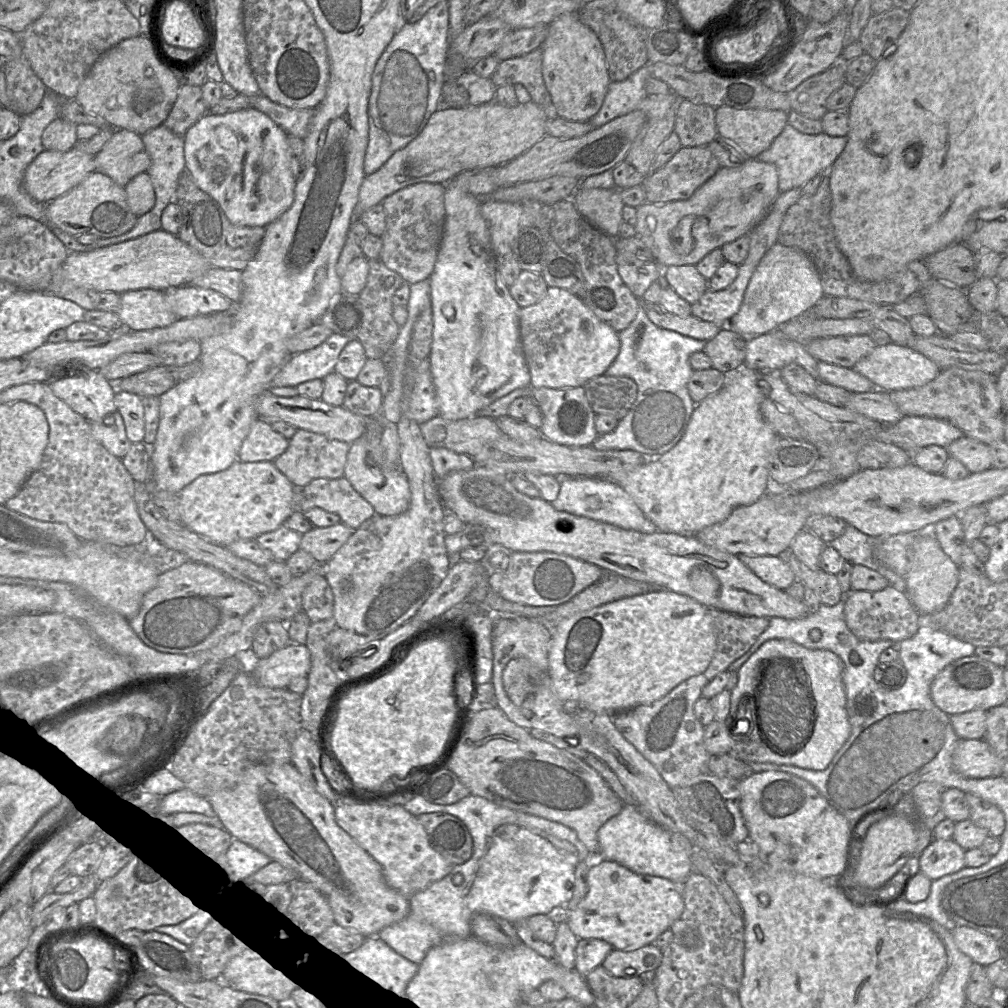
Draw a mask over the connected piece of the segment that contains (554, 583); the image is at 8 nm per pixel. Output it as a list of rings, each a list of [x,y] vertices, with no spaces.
[[[509,552],[510,562],[507,569],[489,571],[490,591],[503,599],[533,607],[558,606],[569,601],[587,587],[598,582],[603,576],[602,568],[554,552]]]

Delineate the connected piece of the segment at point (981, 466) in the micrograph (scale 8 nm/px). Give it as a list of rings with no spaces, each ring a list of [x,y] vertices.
[[[963,436],[953,441],[947,450],[949,455],[960,461],[970,473],[981,473],[992,468],[989,445]]]

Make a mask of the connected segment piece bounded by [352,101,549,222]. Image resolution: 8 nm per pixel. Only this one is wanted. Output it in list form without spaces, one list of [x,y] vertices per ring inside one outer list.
[[[496,101],[464,107],[440,106],[410,143],[393,153],[378,170],[364,177],[352,213],[352,222],[359,220],[363,212],[381,203],[385,197],[404,187],[422,182],[446,184],[465,170],[495,168],[513,160],[546,136],[548,118],[549,112],[533,101],[519,103],[514,107],[502,106]]]

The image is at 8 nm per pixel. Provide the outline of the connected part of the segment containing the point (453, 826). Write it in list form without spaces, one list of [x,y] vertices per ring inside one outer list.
[[[448,813],[415,816],[423,826],[431,847],[453,865],[463,864],[473,854],[473,839],[467,826]]]

